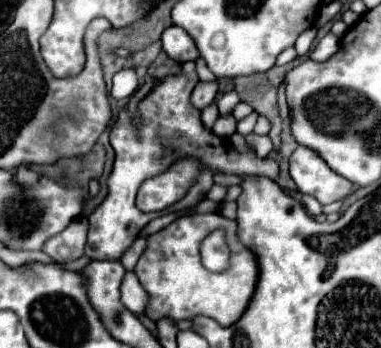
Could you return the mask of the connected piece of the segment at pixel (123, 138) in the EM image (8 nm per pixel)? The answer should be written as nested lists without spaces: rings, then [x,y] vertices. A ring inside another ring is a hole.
[[[184,62],[181,66],[182,73],[180,75],[166,77],[152,95],[148,95],[140,101],[138,109],[142,113],[142,119],[140,119],[138,131],[132,129],[126,109],[120,111],[120,115],[118,115],[118,121],[110,133],[110,143],[116,151],[116,161],[114,161],[114,173],[108,179],[108,197],[88,217],[90,229],[88,229],[88,241],[84,247],[84,255],[90,259],[120,261],[122,253],[132,247],[138,233],[152,219],[162,217],[172,211],[192,207],[200,199],[204,199],[206,191],[214,183],[216,173],[220,173],[220,175],[252,173],[252,175],[262,175],[262,177],[270,177],[270,179],[278,177],[278,165],[272,159],[258,159],[256,153],[242,153],[240,155],[240,153],[236,153],[236,149],[230,145],[228,139],[222,139],[202,127],[200,111],[196,111],[196,107],[192,107],[190,102],[192,89],[198,83],[195,62]],[[180,157],[194,157],[196,161],[200,161],[202,169],[200,169],[200,175],[196,177],[194,185],[188,189],[188,193],[180,201],[172,203],[164,211],[142,213],[134,203],[136,191],[140,189],[140,185],[146,179],[168,171],[170,165]],[[238,161],[242,161],[242,165],[238,165]],[[206,177],[212,177],[212,179],[206,179]]]

